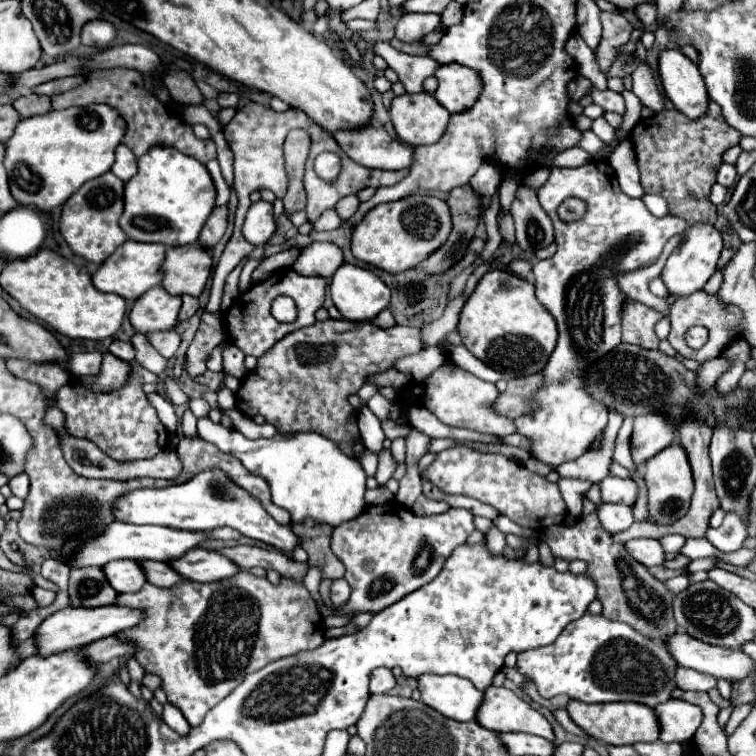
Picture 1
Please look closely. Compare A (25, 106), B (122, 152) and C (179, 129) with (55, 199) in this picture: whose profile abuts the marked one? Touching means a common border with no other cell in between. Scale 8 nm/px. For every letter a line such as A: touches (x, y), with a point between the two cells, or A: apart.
A: touches (37, 114)
B: touches (114, 156)
C: touches (103, 104)

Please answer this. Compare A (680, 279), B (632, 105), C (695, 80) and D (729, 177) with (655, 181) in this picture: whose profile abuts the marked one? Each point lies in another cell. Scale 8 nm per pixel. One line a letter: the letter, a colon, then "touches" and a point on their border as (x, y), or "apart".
A: touches (702, 222)
B: touches (633, 127)
C: touches (689, 116)
D: touches (717, 171)

